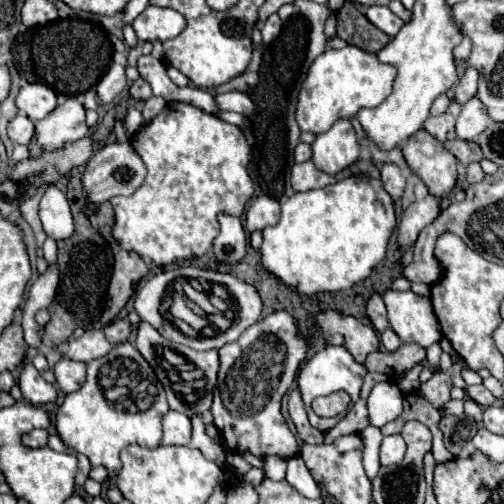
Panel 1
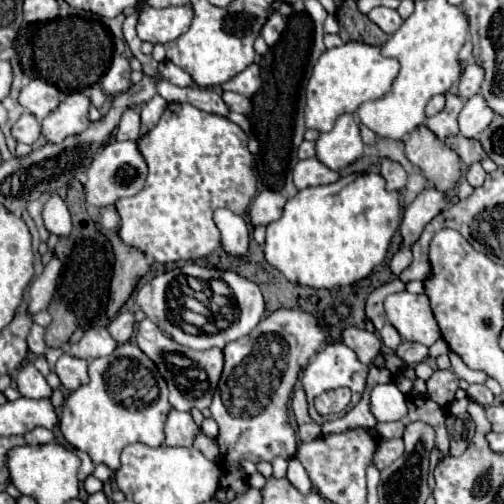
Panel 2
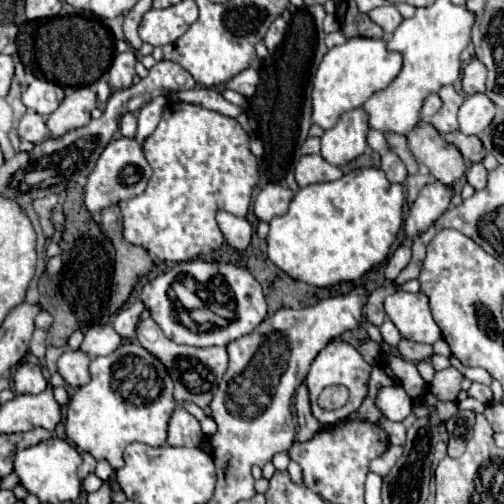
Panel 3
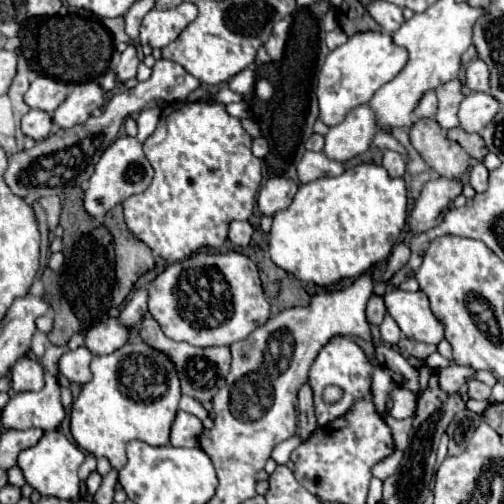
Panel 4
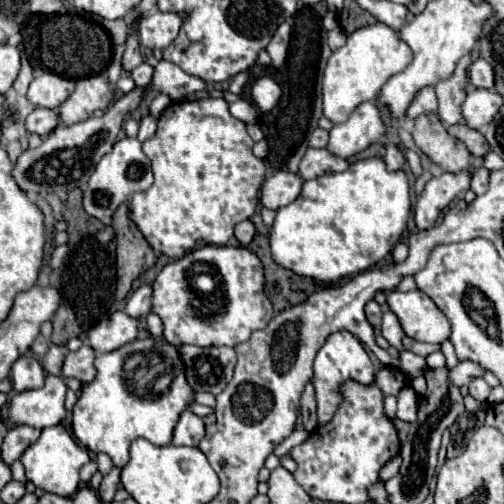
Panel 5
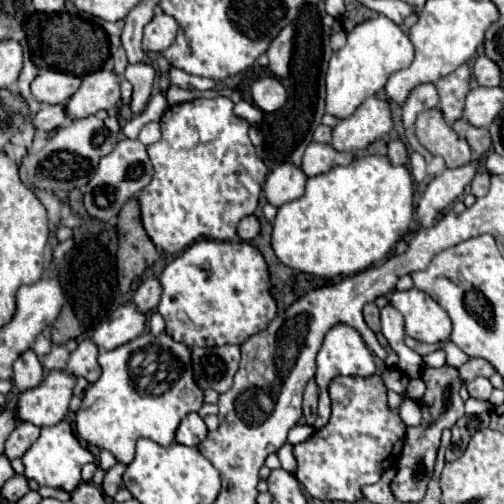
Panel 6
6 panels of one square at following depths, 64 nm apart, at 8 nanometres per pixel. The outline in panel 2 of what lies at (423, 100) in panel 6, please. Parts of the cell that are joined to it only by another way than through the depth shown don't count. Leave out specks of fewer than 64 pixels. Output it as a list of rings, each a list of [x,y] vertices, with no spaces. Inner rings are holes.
[[[438,94],[438,96],[434,96],[434,98],[428,102],[426,116],[434,116],[434,114],[438,114],[440,110],[444,110],[444,104],[446,104],[446,96],[444,96],[444,94]]]

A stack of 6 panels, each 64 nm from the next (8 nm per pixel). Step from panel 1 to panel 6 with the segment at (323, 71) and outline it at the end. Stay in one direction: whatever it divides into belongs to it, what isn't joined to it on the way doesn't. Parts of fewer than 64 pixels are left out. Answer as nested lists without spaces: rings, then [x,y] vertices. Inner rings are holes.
[[[374,16],[372,20],[358,24],[352,32],[348,32],[348,44],[330,60],[326,72],[326,112],[340,120],[348,118],[366,98],[376,96],[394,72],[408,68],[412,60],[414,48],[406,32],[392,24],[392,20]]]

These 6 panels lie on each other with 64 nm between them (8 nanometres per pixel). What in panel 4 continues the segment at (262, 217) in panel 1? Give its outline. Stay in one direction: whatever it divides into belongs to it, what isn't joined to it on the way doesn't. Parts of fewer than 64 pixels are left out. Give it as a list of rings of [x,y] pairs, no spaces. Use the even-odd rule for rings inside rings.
[[[276,176],[276,178],[270,178],[260,194],[258,194],[258,210],[260,214],[264,216],[274,216],[276,212],[280,210],[286,210],[296,194],[298,186],[294,182],[290,182],[288,178],[282,178],[282,176]]]

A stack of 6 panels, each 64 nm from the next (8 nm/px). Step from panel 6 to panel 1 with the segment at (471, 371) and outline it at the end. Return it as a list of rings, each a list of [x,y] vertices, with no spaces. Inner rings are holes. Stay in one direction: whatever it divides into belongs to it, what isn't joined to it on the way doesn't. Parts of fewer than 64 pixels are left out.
[[[434,372],[434,376],[432,376],[428,382],[420,384],[418,394],[420,394],[422,398],[426,398],[432,406],[442,408],[442,406],[450,400],[450,388],[452,388],[450,376],[448,376],[446,372],[442,372],[442,374]]]

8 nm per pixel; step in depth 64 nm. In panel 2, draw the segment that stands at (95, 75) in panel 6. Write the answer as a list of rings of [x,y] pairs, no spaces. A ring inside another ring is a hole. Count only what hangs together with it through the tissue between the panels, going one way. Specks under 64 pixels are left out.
[[[82,92],[66,94],[60,106],[42,120],[42,136],[50,144],[60,144],[68,136],[84,132],[90,124],[88,120],[90,100]]]

